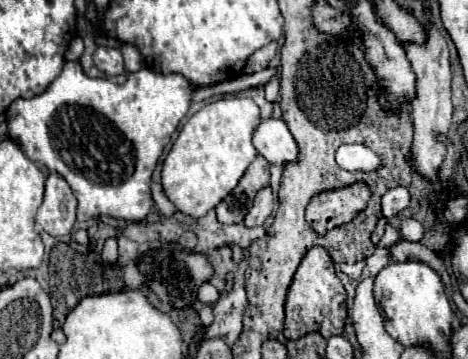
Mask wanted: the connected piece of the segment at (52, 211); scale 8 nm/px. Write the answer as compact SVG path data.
M50 173L46 179L44 203L36 213L36 223L54 237L68 235L76 223L76 197L58 173Z

